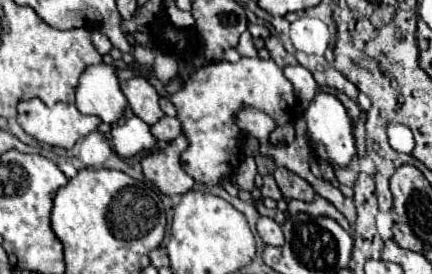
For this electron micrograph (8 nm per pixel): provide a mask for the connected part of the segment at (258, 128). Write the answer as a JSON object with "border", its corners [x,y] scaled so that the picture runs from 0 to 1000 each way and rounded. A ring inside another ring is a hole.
{"border":[[[586,391],[558,398],[558,412],[549,420],[549,456],[553,456],[558,478],[595,500],[600,522],[609,522],[609,529],[627,529],[623,493],[641,464],[637,442],[618,412],[609,412],[600,398],[586,398]]]}

